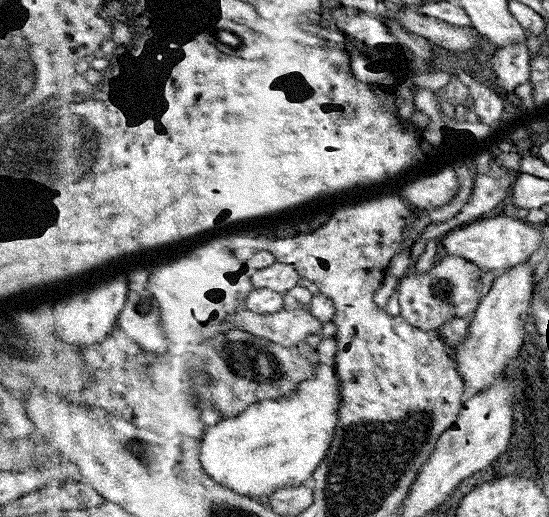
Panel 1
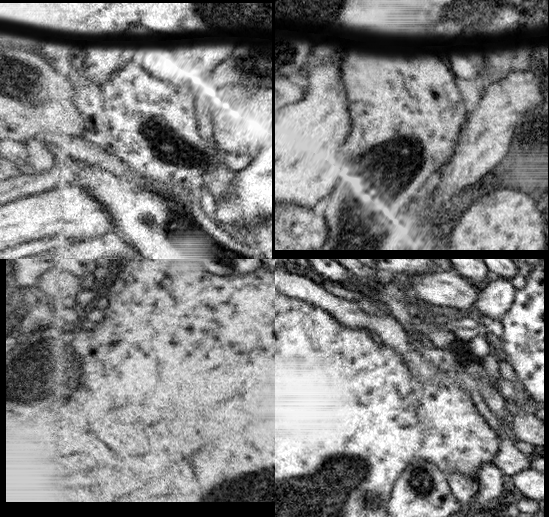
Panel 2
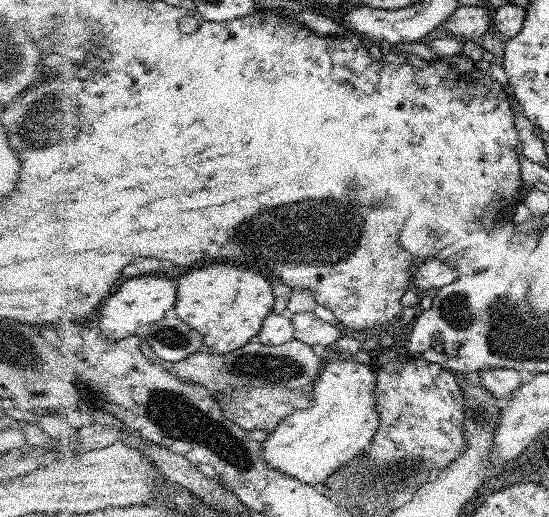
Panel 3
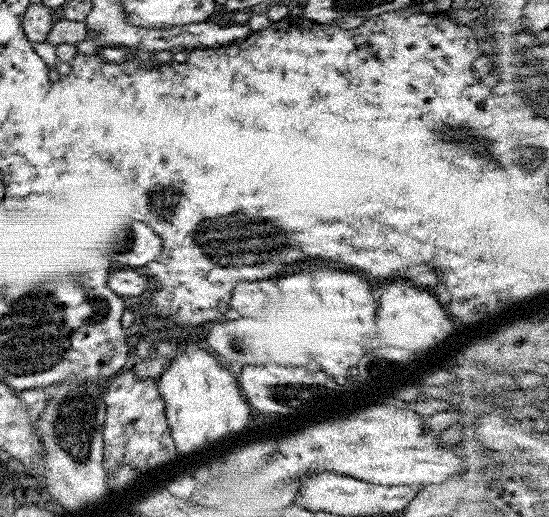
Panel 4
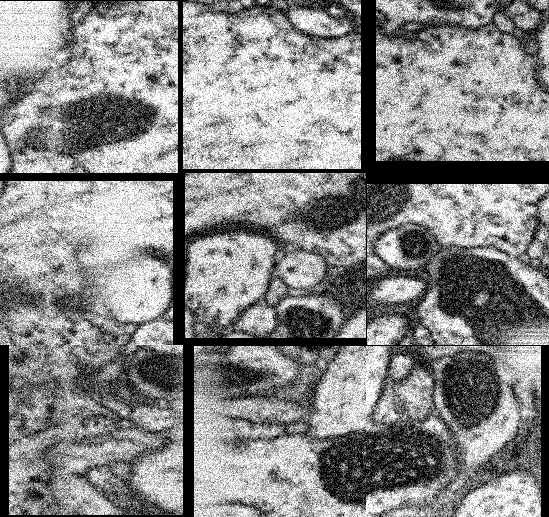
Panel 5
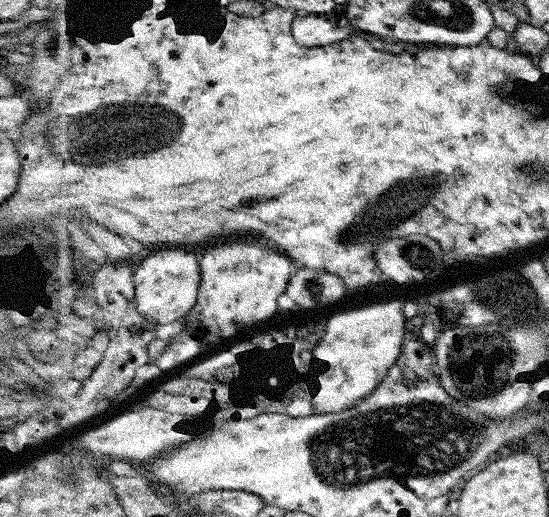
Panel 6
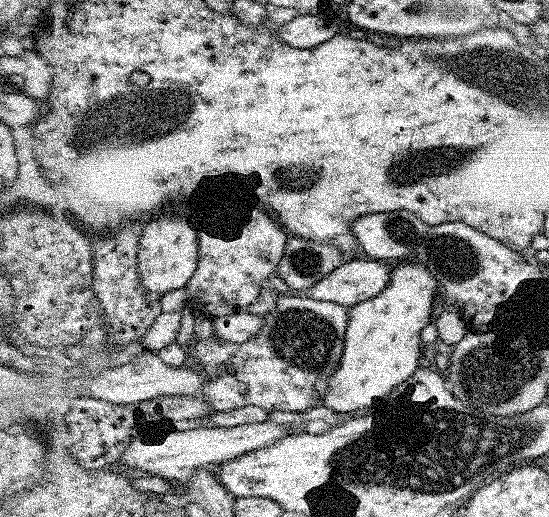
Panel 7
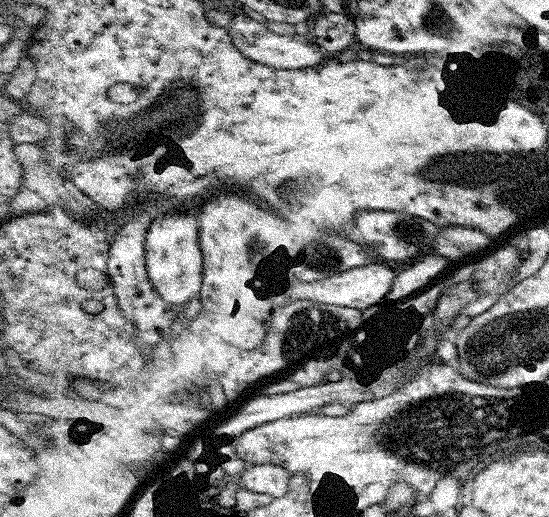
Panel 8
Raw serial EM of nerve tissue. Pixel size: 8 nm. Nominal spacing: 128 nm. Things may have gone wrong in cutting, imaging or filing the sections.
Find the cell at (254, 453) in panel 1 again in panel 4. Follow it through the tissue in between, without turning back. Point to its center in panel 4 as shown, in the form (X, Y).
(207, 419)

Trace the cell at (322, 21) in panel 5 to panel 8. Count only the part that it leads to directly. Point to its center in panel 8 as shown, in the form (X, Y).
(255, 39)

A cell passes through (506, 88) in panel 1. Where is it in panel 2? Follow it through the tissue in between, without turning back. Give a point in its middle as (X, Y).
(496, 299)

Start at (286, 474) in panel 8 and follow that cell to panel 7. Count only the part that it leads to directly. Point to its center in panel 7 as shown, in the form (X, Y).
(255, 511)

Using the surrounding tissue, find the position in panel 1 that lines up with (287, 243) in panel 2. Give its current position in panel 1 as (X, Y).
(282, 504)

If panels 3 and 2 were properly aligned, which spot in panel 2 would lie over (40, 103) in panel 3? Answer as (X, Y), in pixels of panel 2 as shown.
(32, 356)

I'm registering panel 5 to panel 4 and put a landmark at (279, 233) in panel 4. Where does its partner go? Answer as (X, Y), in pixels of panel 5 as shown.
(268, 211)

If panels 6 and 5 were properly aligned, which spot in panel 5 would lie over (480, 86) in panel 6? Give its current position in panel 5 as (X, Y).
(485, 62)

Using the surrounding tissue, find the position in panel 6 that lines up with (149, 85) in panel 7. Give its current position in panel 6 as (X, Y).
(153, 95)

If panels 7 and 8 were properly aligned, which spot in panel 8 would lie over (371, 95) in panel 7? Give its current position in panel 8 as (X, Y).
(376, 117)

